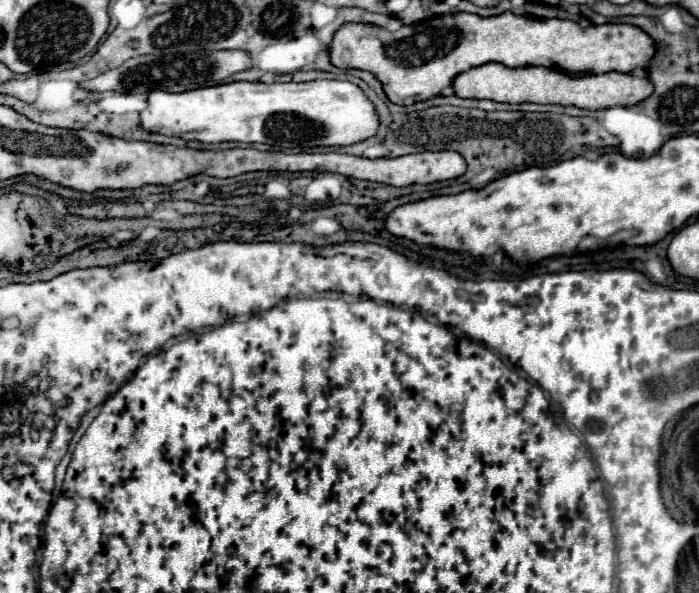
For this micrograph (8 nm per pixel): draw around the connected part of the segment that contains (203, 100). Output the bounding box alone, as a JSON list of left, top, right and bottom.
[141,80,379,148]

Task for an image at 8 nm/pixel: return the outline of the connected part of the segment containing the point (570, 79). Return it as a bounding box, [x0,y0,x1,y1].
[453,64,655,110]

